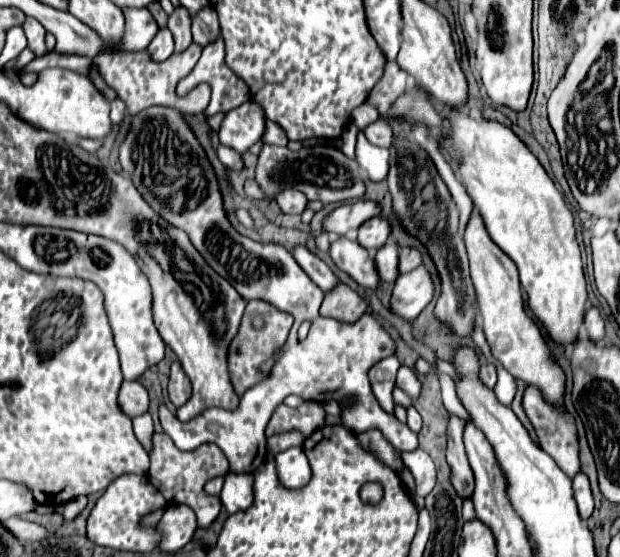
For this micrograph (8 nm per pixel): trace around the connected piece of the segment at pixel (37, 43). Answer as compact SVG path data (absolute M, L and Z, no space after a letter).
M26 18L26 22L22 24L24 32L26 32L26 38L28 38L28 48L36 54L36 56L44 56L48 54L46 46L44 46L44 26L40 26L38 22L34 22L34 18Z

